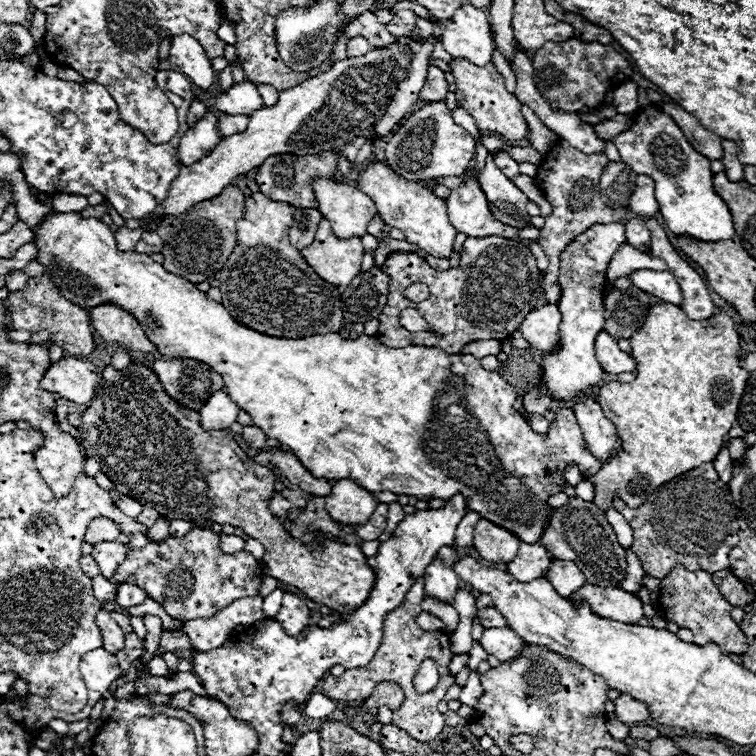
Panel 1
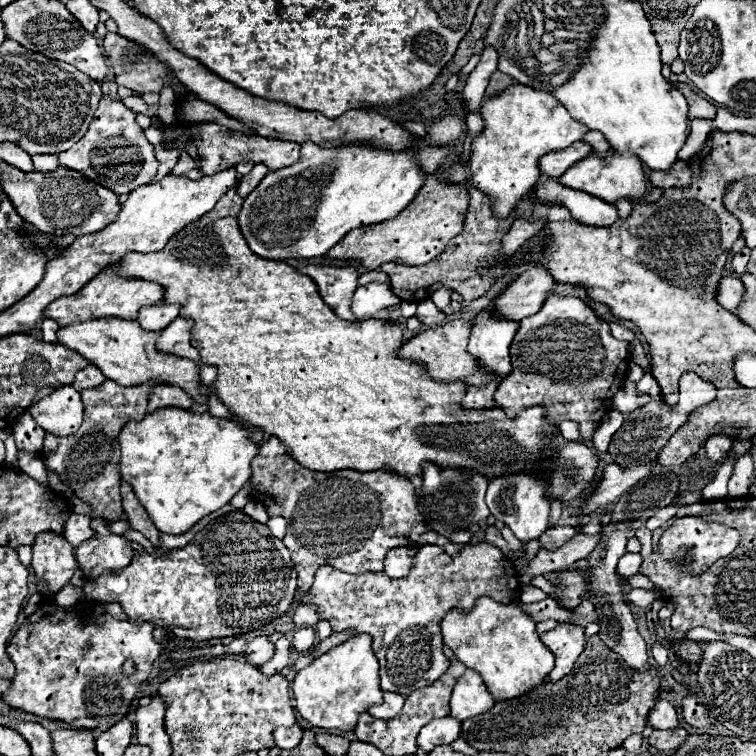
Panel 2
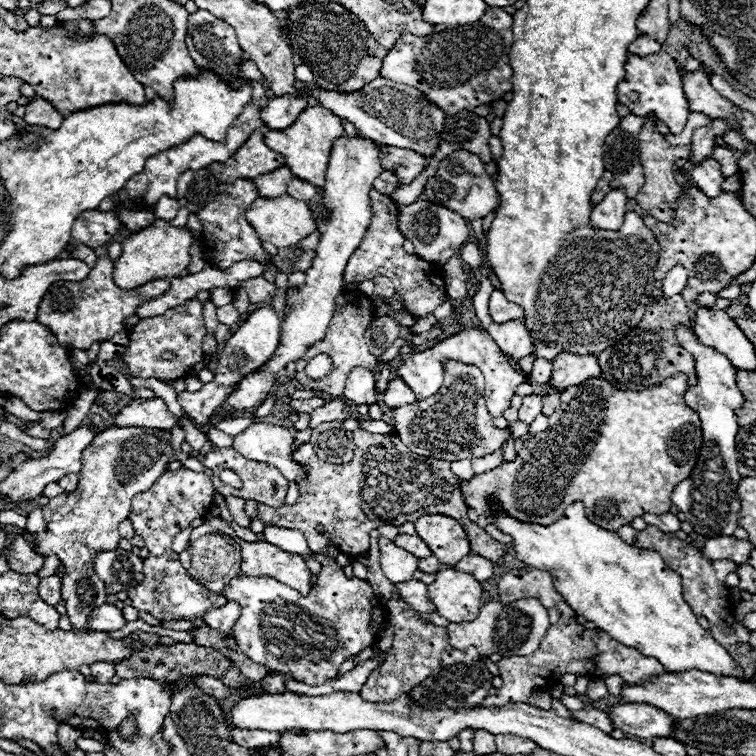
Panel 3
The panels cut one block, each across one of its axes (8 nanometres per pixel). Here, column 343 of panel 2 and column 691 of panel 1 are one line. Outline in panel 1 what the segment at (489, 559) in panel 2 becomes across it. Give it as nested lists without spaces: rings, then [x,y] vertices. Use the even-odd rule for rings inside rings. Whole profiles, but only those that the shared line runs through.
[[[676,564],[668,578],[662,578],[662,590],[660,590],[660,604],[664,610],[666,620],[678,624],[680,628],[688,628],[694,634],[696,644],[706,644],[714,642],[722,650],[732,652],[732,654],[742,654],[746,652],[746,636],[738,628],[738,624],[732,620],[730,610],[732,606],[722,598],[722,594],[716,590],[712,582],[712,574],[696,570],[688,572],[682,564]]]

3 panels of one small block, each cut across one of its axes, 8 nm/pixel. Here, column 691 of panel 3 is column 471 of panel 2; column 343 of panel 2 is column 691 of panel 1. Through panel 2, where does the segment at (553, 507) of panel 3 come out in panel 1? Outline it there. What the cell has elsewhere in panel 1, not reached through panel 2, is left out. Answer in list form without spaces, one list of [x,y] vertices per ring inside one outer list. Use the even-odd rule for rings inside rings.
[[[666,302],[656,304],[648,310],[644,326],[630,338],[630,348],[638,362],[636,380],[628,384],[606,382],[598,392],[598,404],[606,412],[606,418],[614,422],[622,440],[622,454],[610,458],[610,462],[606,462],[592,478],[596,490],[594,504],[602,512],[612,508],[614,494],[620,494],[628,506],[638,508],[660,484],[698,468],[704,462],[712,462],[724,446],[724,436],[736,422],[738,404],[750,378],[750,372],[740,366],[740,334],[728,312],[718,312],[708,320],[696,322],[678,306],[666,306]]]

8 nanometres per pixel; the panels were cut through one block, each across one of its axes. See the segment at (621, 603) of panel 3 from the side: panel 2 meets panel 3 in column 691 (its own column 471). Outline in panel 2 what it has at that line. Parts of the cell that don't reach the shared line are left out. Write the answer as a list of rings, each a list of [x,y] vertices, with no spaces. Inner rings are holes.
[[[482,596],[468,612],[462,608],[450,610],[442,618],[440,628],[444,644],[452,648],[456,660],[466,668],[476,670],[496,700],[510,700],[526,694],[544,682],[554,666],[554,654],[540,642],[536,622],[516,602],[500,604]]]

